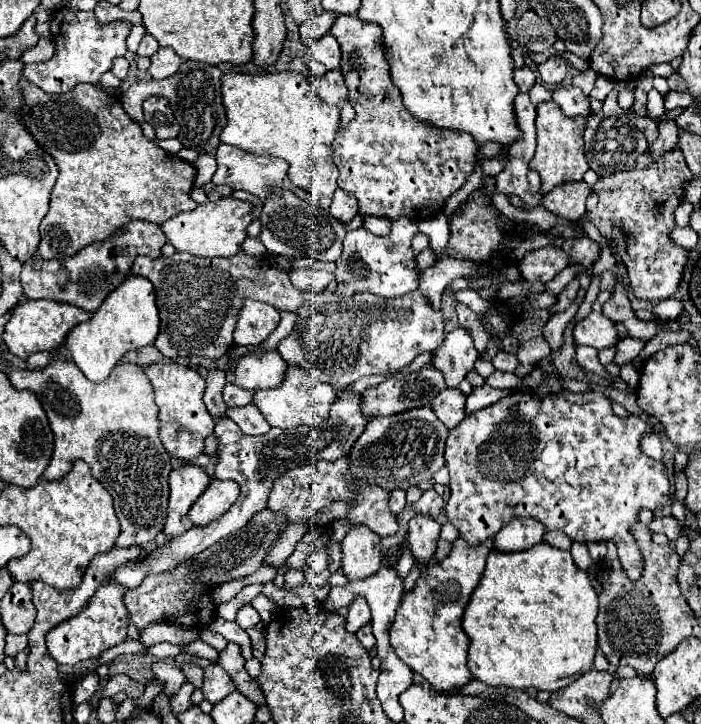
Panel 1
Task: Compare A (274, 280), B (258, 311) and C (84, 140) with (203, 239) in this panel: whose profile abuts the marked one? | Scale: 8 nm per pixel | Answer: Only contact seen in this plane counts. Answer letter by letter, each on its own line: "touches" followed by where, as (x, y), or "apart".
A: touches (209, 256)
B: apart
C: touches (179, 213)

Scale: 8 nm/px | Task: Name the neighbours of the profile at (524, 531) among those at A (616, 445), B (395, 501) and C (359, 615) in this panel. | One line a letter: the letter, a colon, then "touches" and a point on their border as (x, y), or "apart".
A: touches (523, 516)
B: apart
C: apart

